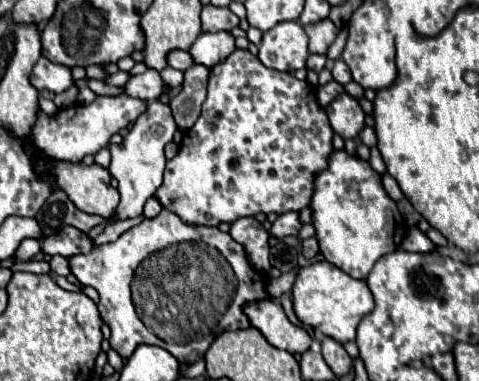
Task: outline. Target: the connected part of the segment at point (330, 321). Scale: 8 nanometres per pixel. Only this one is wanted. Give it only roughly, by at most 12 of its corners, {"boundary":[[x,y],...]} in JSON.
{"boundary":[[330,262],[298,270],[304,326],[340,344],[374,310],[366,282]]}

